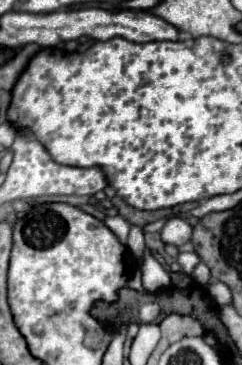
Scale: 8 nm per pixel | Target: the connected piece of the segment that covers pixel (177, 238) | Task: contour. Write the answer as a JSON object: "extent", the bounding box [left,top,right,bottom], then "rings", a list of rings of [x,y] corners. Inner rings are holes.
{"extent":[162,217,192,247],"rings":[[[180,217],[168,219],[168,223],[162,229],[162,241],[168,243],[168,245],[180,247],[180,245],[188,243],[190,237],[192,237],[192,227],[184,219],[180,219]]]}

